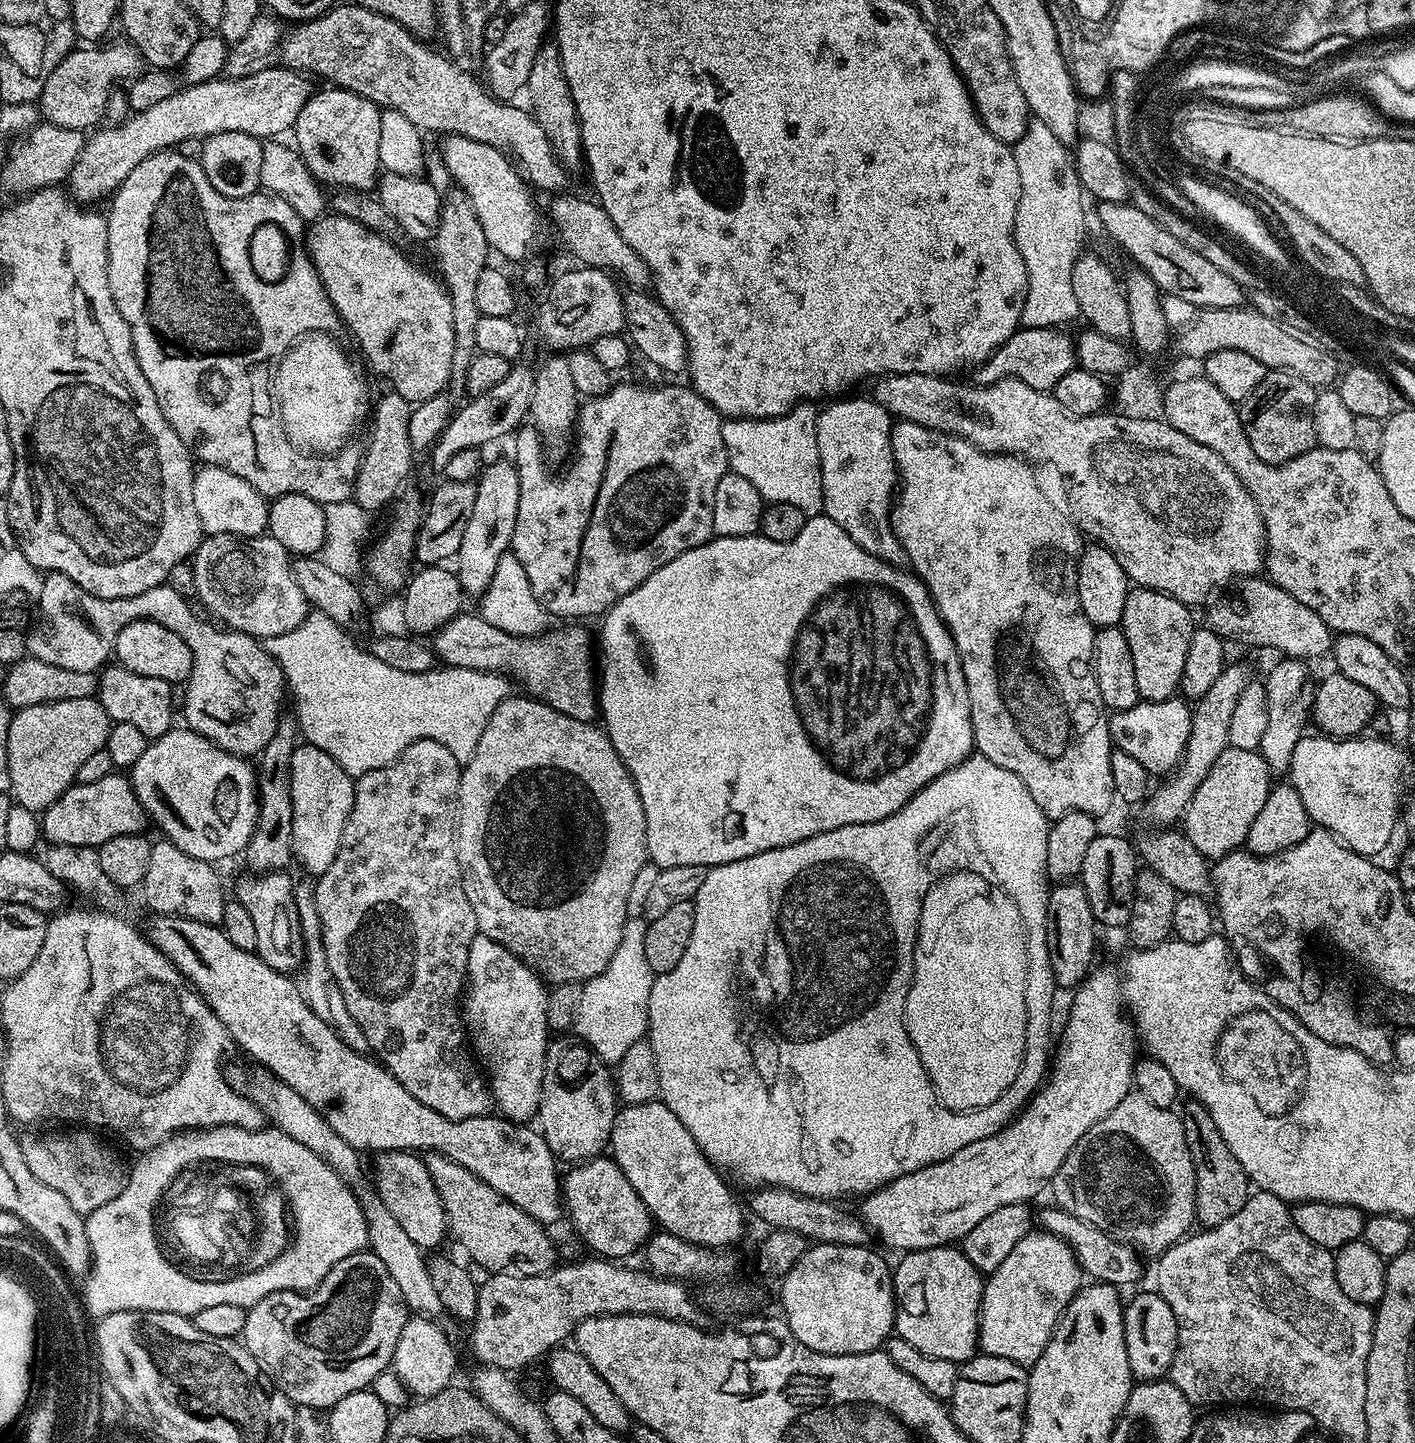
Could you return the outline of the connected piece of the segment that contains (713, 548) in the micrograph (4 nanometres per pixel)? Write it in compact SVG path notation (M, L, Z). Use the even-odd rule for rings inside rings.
M809 516L806 526L802 526L802 534L790 542L774 542L762 535L755 536L716 536L707 540L702 546L694 550L686 550L674 558L674 562L666 562L646 582L642 582L640 588L630 590L630 594L623 596L618 603L607 612L603 613L600 624L600 636L598 632L598 712L604 721L602 727L607 732L618 758L626 766L626 770L632 776L634 786L638 790L638 796L642 798L642 810L646 814L646 846L648 847L648 859L651 863L661 868L670 866L715 866L734 862L742 858L750 858L754 854L762 854L766 850L785 848L794 842L802 842L806 838L816 836L820 832L838 830L847 824L869 824L878 822L882 818L890 818L918 790L922 790L930 782L934 782L946 770L958 766L963 760L968 759L974 752L974 739L972 737L972 715L970 714L970 698L966 690L966 678L962 674L962 662L960 652L952 637L952 632L944 624L939 610L928 593L928 588L919 576L903 567L890 564L887 560L879 560L874 554L862 550L838 522L834 522L829 516Z

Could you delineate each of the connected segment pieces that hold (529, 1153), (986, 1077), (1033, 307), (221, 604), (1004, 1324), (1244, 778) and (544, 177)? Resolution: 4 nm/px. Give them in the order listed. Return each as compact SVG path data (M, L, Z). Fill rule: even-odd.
M156 914L151 917L153 920L146 927L146 935L166 959L168 959L179 972L182 973L185 980L204 997L204 1001L214 1010L216 1017L226 1026L231 1041L241 1048L244 1052L249 1052L256 1059L255 1063L261 1068L268 1069L273 1076L279 1076L282 1082L286 1082L286 1086L290 1086L290 1090L294 1090L298 1094L302 1094L302 1098L306 1098L306 1102L310 1102L310 1106L314 1106L314 1110L318 1110L318 1114L322 1114L322 1118L326 1118L326 1122L330 1122L330 1126L338 1136L344 1138L348 1144L352 1145L360 1152L365 1150L374 1150L373 1153L392 1151L415 1151L415 1152L438 1152L452 1161L464 1166L464 1168L474 1173L476 1177L480 1177L486 1184L492 1186L496 1192L500 1192L508 1201L514 1203L522 1211L529 1214L530 1217L536 1219L544 1226L551 1226L556 1219L562 1216L562 1176L558 1171L556 1173L556 1164L558 1165L558 1157L550 1150L550 1146L546 1146L546 1140L541 1133L532 1126L513 1122L507 1118L501 1118L496 1114L487 1116L471 1116L465 1120L451 1120L442 1114L438 1114L438 1110L434 1110L430 1106L426 1106L419 1098L415 1096L411 1088L402 1086L402 1082L397 1076L393 1076L383 1063L377 1062L371 1055L354 1050L350 1046L346 1046L346 1042L342 1042L342 1038L338 1038L338 1034L326 1022L322 1022L322 1018L318 1018L318 1014L314 1014L314 1010L304 998L304 993L292 981L293 977L286 972L279 972L270 966L266 966L266 962L262 962L262 958L257 956L255 952L247 952L246 950L238 950L238 946L234 946L234 942L230 942L230 938L226 938L223 927L215 924L207 924L206 922L198 922L191 920L185 916L166 916Z
M950 871L943 878L931 885L923 893L920 902L920 925L916 931L916 968L912 972L912 985L906 994L904 1007L904 1025L908 1031L910 1042L918 1050L918 1058L922 1058L922 1066L930 1078L932 1088L941 1104L945 1104L952 1112L979 1112L994 1098L1002 1098L1002 1094L1018 1078L1018 1070L1022 1066L1022 1058L1026 1050L1026 974L1028 973L1028 935L1019 922L1016 909L1004 896L989 892L984 882L976 876L967 876L964 871Z
M1033 119L1028 125L1026 134L1022 134L1022 138L1014 146L1016 153L1016 161L1018 162L1018 178L1022 182L1022 194L1018 198L1018 214L1014 218L1014 238L1018 246L1018 254L1022 254L1022 262L1026 262L1026 274L1028 275L1028 297L1024 303L1024 309L1020 315L1020 323L1025 328L1055 328L1057 326L1068 326L1072 319L1080 316L1078 310L1078 302L1074 299L1074 286L1072 285L1072 271L1074 270L1074 262L1085 251L1084 248L1084 199L1086 193L1080 185L1079 176L1076 173L1076 165L1073 157L1070 155L1069 149L1058 138L1054 138L1054 130L1050 130L1050 126L1046 126L1042 121Z
M205 535L191 564L199 603L229 629L267 638L294 630L309 614L308 600L291 572L290 553L273 536Z
M1043 1230L1027 1232L1002 1266L984 1281L978 1348L983 1355L1030 1366L1038 1362L1060 1315L1082 1287L1080 1263L1062 1238Z
M1229 746L1218 754L1218 762L1214 762L1210 774L1202 778L1202 786L1194 790L1194 798L1190 798L1182 817L1184 835L1212 862L1237 851L1247 841L1250 826L1254 826L1254 818L1258 818L1258 810L1262 810L1266 802L1269 787L1270 773L1262 754L1258 750Z
M359 2L339 4L329 8L323 16L297 23L293 27L296 29L281 39L278 60L283 67L312 78L321 76L328 80L324 82L329 85L358 94L374 102L382 110L398 110L398 114L410 118L410 122L414 122L414 126L425 133L440 132L439 134L465 136L474 142L486 142L498 151L507 153L523 170L533 189L541 188L547 194L560 194L567 189L564 187L568 184L569 169L554 154L550 138L546 138L546 130L538 126L531 111L524 109L523 112L522 109L515 108L515 103L496 99L486 91L485 85L477 77L476 81L466 69L451 64L452 60L447 55L439 56L438 53L431 52L424 45L427 43L423 39L417 38L389 16L364 8Z

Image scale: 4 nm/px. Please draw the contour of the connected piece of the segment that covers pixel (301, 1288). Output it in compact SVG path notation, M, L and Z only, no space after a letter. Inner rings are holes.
M223 1124L217 1128L192 1130L164 1140L139 1159L136 1165L131 1165L122 1194L110 1198L106 1206L98 1206L84 1222L92 1251L90 1275L83 1281L84 1298L82 1294L82 1304L89 1317L138 1310L173 1312L191 1318L198 1310L209 1306L250 1309L275 1292L309 1292L330 1274L334 1262L342 1262L342 1258L350 1258L350 1254L369 1247L364 1206L361 1197L352 1193L353 1185L341 1178L314 1150L275 1126L239 1128ZM208 1156L238 1164L268 1164L268 1168L284 1180L289 1194L280 1194L280 1201L297 1216L300 1228L296 1228L296 1238L286 1240L289 1257L264 1269L260 1276L244 1276L244 1280L232 1280L232 1284L192 1284L192 1280L176 1276L176 1272L156 1256L156 1244L152 1244L152 1204L181 1165Z

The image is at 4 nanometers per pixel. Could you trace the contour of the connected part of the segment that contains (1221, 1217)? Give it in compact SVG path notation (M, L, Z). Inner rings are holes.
M1189 1099L1182 1111L1186 1146L1190 1150L1190 1158L1194 1162L1194 1178L1196 1179L1196 1224L1201 1229L1217 1228L1226 1222L1226 1218L1234 1218L1242 1206L1246 1206L1250 1195L1250 1181L1246 1170L1242 1170L1242 1162L1234 1158L1230 1146L1226 1146L1222 1134L1218 1131L1214 1118L1210 1118L1210 1110L1197 1100Z

